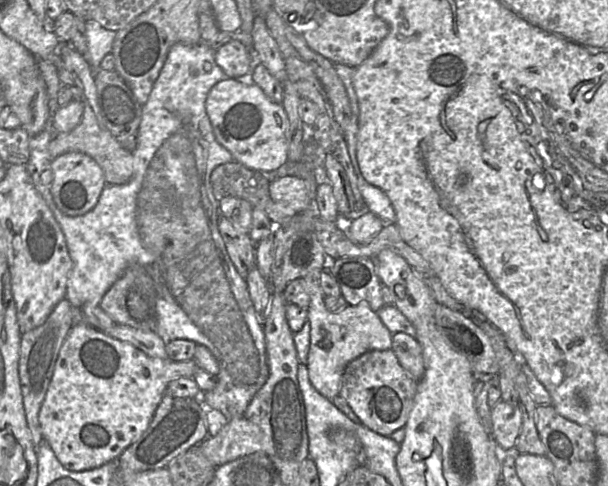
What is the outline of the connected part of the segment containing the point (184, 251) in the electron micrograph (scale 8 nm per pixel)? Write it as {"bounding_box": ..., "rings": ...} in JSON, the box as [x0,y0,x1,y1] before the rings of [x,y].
{"bounding_box":[53,41,269,418],"rings":[[[201,41],[195,45],[183,43],[174,44],[167,54],[165,63],[156,79],[153,89],[147,102],[142,106],[142,116],[137,134],[137,144],[132,152],[134,159],[134,177],[125,184],[106,185],[99,197],[96,206],[89,212],[81,216],[70,217],[62,213],[58,208],[53,213],[56,221],[60,225],[65,236],[68,253],[72,261],[72,268],[67,280],[66,298],[71,305],[76,308],[82,308],[85,303],[100,305],[105,293],[122,276],[124,271],[132,265],[140,265],[144,272],[151,277],[156,290],[156,310],[157,326],[155,333],[159,335],[165,343],[175,339],[186,339],[206,346],[219,366],[216,386],[206,393],[202,394],[202,403],[206,409],[215,409],[222,412],[227,418],[243,417],[250,401],[254,395],[261,389],[269,377],[269,366],[267,362],[265,335],[262,328],[262,321],[258,317],[250,294],[246,280],[242,278],[231,261],[225,243],[218,229],[218,220],[221,216],[218,200],[216,199],[211,186],[211,173],[219,165],[228,162],[237,162],[232,154],[223,147],[216,139],[212,124],[206,111],[206,99],[210,90],[218,82],[227,78],[224,71],[216,63],[215,53],[208,43]]]}

